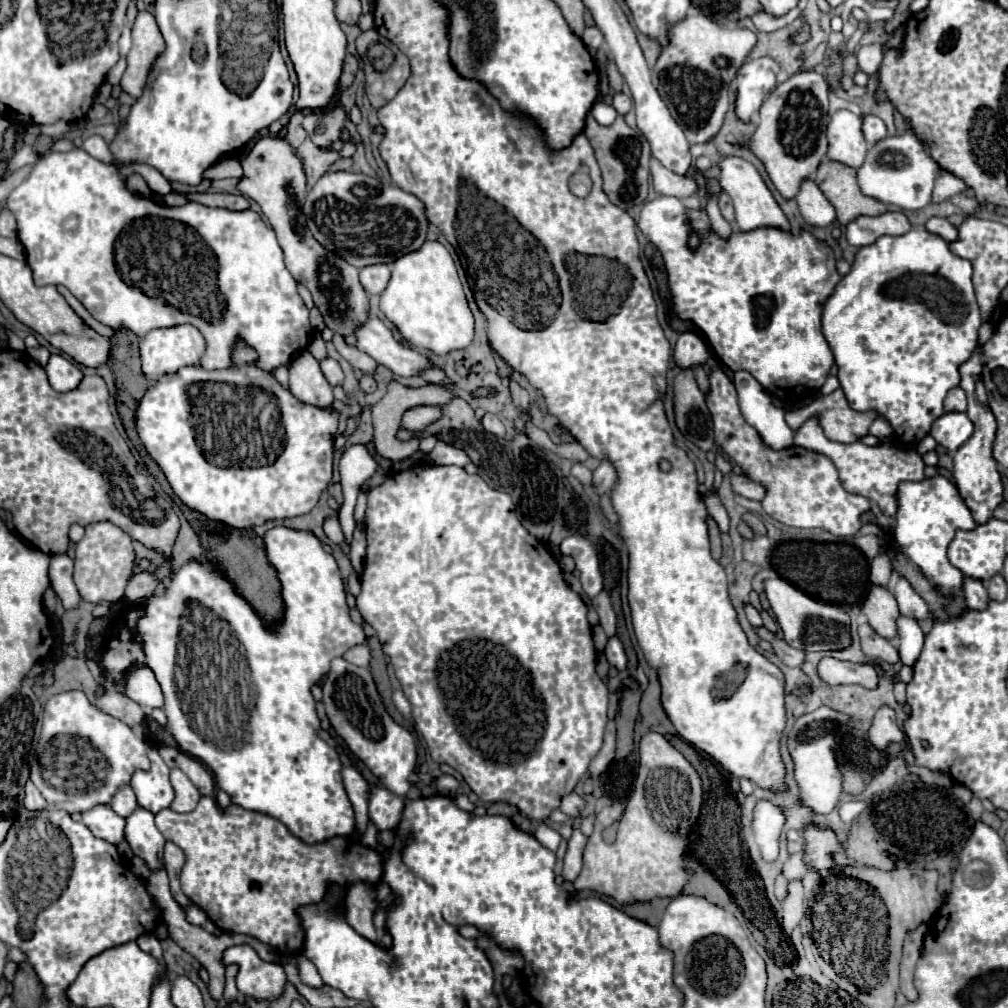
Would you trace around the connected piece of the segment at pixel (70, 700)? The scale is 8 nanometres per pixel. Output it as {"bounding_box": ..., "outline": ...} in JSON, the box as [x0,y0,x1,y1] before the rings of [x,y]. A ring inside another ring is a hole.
{"bounding_box":[34,690,150,814],"outline":[[[80,690],[72,692],[62,692],[52,696],[46,706],[44,706],[44,724],[42,724],[42,734],[38,740],[38,764],[40,764],[40,776],[34,774],[34,784],[44,796],[44,800],[56,808],[56,810],[66,810],[68,814],[74,812],[88,812],[96,804],[110,804],[112,796],[124,786],[130,784],[130,778],[136,770],[148,772],[150,760],[146,756],[146,742],[134,734],[130,726],[124,722],[102,714],[94,704],[88,702],[86,694]]]}

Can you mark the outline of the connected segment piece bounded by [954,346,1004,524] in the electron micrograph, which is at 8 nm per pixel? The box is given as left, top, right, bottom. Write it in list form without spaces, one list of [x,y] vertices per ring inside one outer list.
[[[978,346],[978,350],[970,356],[970,360],[960,366],[960,374],[962,374],[960,388],[968,396],[966,414],[974,424],[974,434],[954,454],[956,486],[960,490],[960,496],[964,498],[968,508],[972,510],[972,516],[978,524],[986,524],[992,518],[992,512],[1002,502],[1002,490],[1004,490],[1002,480],[1000,480],[1000,472],[996,468],[998,464],[992,456],[992,444],[994,444],[994,436],[996,436],[996,418],[994,418],[992,410],[988,408],[988,396],[986,396],[986,388],[984,388],[984,382],[982,382],[982,350],[984,348]]]

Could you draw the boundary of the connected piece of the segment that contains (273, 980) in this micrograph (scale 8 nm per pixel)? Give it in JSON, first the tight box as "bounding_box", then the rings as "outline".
{"bounding_box":[222,944,300,1000],"outline":[[[248,944],[230,946],[222,952],[224,966],[238,964],[236,986],[240,994],[254,1000],[276,1000],[286,988],[284,964],[296,964],[300,954],[284,954],[280,962],[262,960]]]}

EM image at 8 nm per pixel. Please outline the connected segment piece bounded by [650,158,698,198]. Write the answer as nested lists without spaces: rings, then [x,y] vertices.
[[[654,158],[650,162],[650,172],[652,172],[652,180],[654,180],[654,190],[662,196],[688,198],[688,196],[698,192],[698,184],[692,176],[674,174],[672,170],[664,168],[664,164],[660,164]]]

